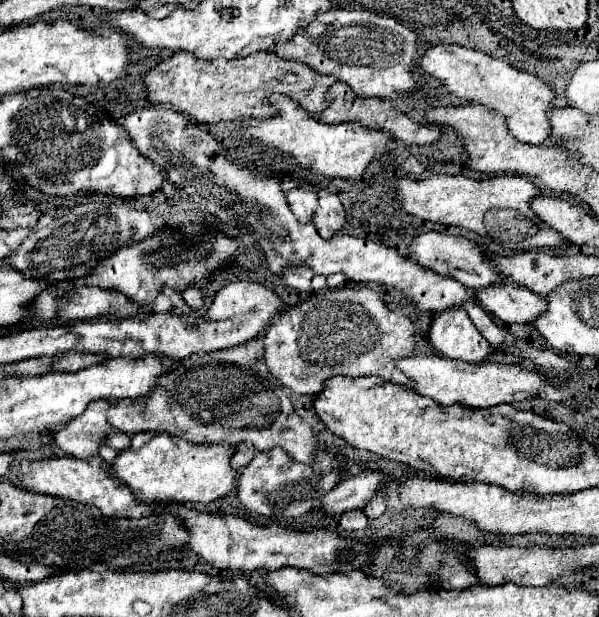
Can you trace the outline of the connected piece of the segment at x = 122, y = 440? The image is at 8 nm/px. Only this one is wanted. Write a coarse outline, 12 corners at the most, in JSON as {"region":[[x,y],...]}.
{"region":[[110,433],[106,443],[120,451],[130,445],[124,433]]}

